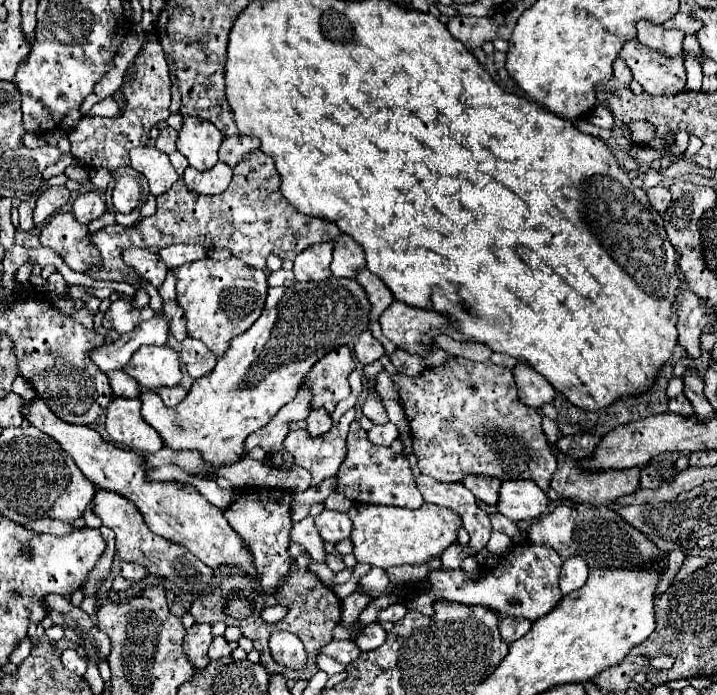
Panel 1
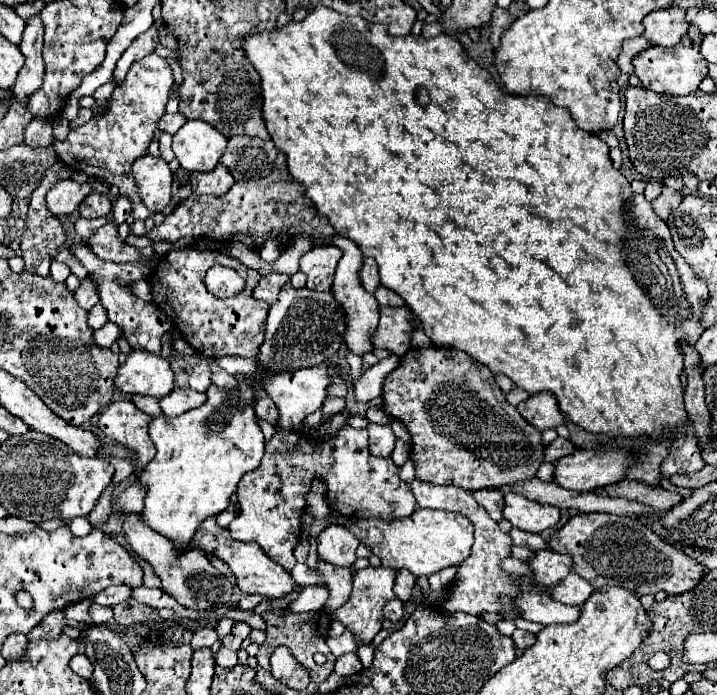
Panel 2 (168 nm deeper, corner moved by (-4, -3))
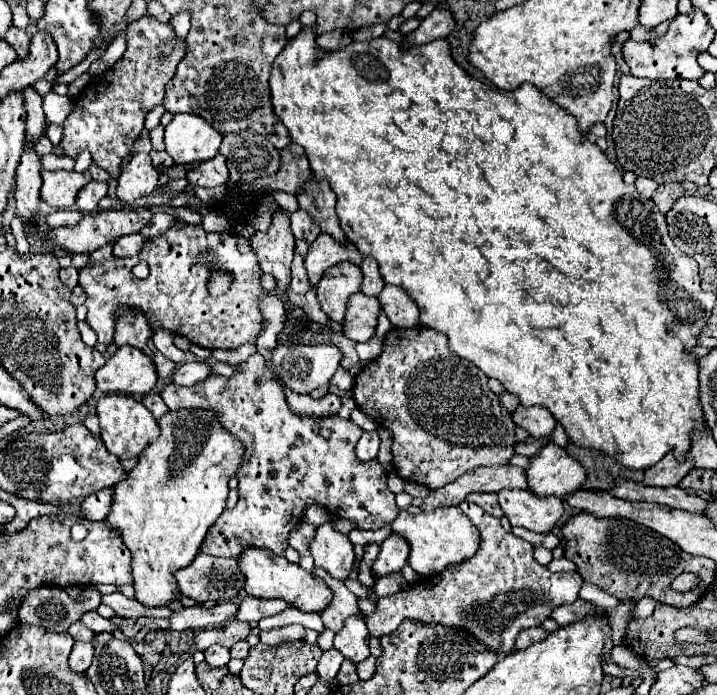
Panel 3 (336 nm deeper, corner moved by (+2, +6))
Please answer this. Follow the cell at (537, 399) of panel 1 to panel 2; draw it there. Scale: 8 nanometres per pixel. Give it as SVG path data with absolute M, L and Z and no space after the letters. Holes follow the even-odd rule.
M531 394L525 402L517 406L517 410L527 422L531 422L539 430L565 424L565 414L561 414L557 398L553 398L553 394Z

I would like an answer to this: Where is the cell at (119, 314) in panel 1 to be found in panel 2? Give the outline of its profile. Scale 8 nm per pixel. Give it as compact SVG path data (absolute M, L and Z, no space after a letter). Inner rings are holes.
M107 322L103 328L95 330L95 342L99 346L111 346L111 342L115 342L121 336L121 328L113 326L113 322Z

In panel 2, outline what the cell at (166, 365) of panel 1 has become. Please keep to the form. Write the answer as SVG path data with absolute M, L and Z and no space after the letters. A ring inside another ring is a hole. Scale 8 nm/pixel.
M135 350L119 366L115 386L127 394L161 398L173 390L175 372L167 358L149 354L147 350Z

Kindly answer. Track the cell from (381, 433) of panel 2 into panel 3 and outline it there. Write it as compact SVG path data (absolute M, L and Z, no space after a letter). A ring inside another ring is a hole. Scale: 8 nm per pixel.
M363 433L361 439L355 445L355 455L359 455L361 461L371 461L377 457L379 451L379 437L377 433Z

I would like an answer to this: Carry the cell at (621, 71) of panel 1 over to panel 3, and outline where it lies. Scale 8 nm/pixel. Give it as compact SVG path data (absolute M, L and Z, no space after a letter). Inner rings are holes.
M665 21L663 25L657 25L655 29L647 29L647 27L637 25L637 27L631 31L631 39L635 39L635 41L651 41L651 39L657 39L659 35L667 33L667 29L669 29L669 21Z

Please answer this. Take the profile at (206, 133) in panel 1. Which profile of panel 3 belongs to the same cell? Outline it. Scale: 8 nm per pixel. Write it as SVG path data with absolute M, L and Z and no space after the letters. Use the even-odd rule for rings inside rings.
M175 115L165 127L165 151L177 165L197 165L219 153L221 137L199 115Z

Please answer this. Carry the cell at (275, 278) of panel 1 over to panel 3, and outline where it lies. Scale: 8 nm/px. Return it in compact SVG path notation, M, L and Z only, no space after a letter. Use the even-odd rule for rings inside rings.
M295 255L293 259L293 265L291 265L291 285L289 289L293 293L305 293L311 289L311 283L309 283L309 277L307 277L307 271L305 271L305 265L303 265L303 257L301 255Z

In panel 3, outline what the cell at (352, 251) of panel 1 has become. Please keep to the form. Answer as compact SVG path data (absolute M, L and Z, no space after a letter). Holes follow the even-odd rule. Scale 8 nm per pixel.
M365 257L363 265L361 265L361 271L363 271L363 285L361 285L361 293L363 295L371 295L371 297L377 297L383 289L383 279L381 279L381 273L379 273L379 267L377 267L377 261L371 259L371 257Z

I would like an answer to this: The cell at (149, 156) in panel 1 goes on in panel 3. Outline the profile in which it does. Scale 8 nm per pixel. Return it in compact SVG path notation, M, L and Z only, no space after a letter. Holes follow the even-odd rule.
M137 153L117 179L117 197L123 203L133 205L135 201L151 195L155 185L157 171L151 165L151 157L147 153Z

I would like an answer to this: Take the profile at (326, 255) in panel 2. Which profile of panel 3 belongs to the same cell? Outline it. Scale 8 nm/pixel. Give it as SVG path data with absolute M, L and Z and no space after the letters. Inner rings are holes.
M321 233L309 247L309 253L305 257L305 267L311 279L311 293L315 293L315 283L323 277L323 271L329 269L335 263L349 261L355 265L361 265L363 255L355 249L353 243L339 243L327 233Z

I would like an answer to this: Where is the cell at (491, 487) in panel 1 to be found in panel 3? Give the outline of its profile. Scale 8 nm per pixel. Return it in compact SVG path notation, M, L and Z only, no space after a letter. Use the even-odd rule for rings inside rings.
M469 493L467 501L479 505L485 513L489 513L489 515L493 515L497 519L503 517L503 511L501 511L501 507L497 503L497 495L495 493Z

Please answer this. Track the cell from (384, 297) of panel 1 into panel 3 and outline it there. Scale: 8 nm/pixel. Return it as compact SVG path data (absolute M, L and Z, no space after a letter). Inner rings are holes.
M385 285L385 289L379 295L379 301L393 327L405 329L419 325L419 309L401 287Z

